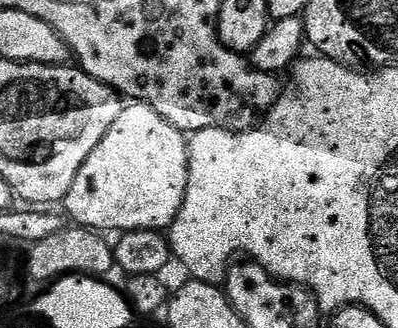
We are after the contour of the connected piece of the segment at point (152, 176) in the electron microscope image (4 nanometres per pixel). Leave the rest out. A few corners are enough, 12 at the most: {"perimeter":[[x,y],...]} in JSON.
{"perimeter":[[149,105],[118,112],[67,191],[70,222],[168,230],[189,150]]}

